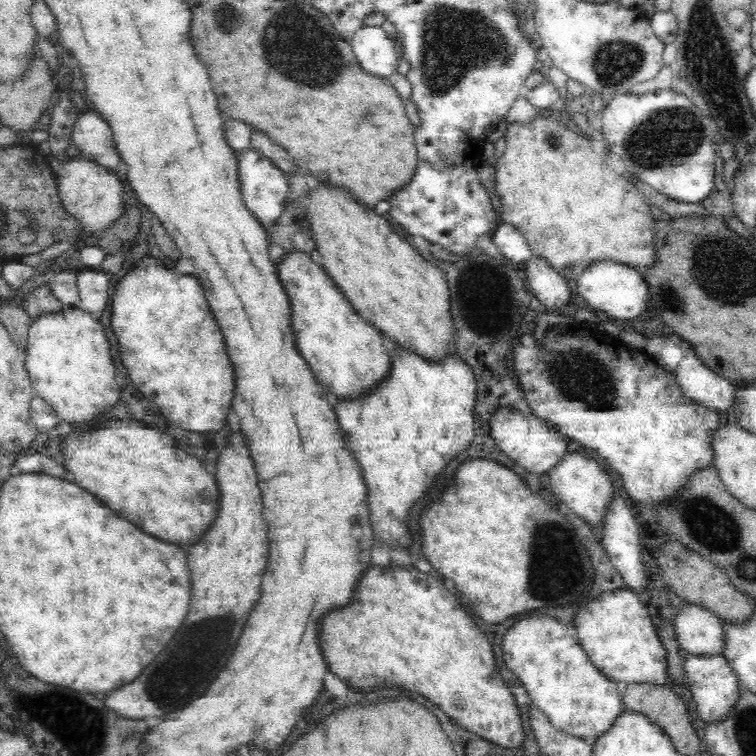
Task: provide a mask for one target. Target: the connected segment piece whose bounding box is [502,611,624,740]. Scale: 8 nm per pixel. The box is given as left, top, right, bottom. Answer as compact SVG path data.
M532 611L532 614L514 620L512 626L502 634L502 652L506 656L506 664L518 677L523 690L528 692L532 704L538 707L557 729L581 739L594 740L603 734L624 707L618 691L619 685L593 665L578 643L577 638L566 636L564 624L557 618L548 614L538 614L538 611Z

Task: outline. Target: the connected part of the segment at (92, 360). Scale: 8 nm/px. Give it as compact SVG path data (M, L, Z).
M80 307L43 312L31 319L24 354L34 394L53 408L58 419L87 422L100 417L118 400L120 386L114 378L104 328L92 313Z

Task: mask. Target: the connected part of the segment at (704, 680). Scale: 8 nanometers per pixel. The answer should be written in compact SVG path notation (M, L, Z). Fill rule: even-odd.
M688 653L684 656L682 668L700 718L706 723L723 719L736 702L737 690L740 686L739 680L733 675L723 655Z

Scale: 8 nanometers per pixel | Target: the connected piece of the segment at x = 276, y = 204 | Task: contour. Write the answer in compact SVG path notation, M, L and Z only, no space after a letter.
M250 148L237 152L237 167L243 203L261 224L265 227L271 226L280 218L280 214L285 208L286 192L290 185L286 184L286 176L266 156L262 156Z

